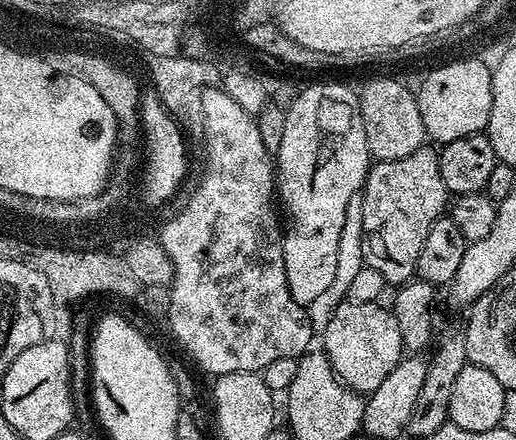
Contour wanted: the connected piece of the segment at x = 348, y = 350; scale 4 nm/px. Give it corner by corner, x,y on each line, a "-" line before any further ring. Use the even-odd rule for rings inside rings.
340,303
327,321
327,329
320,332
326,357
345,384
352,391
368,393
379,389
379,385
391,369
403,358
403,348
399,337
399,321
395,321
388,306
376,303

